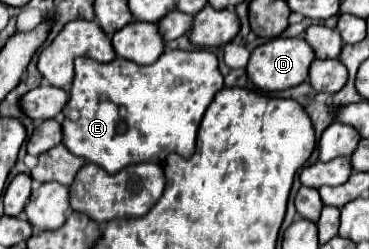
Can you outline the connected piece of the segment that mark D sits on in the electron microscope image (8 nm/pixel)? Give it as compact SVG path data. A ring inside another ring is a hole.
M276 37L264 45L258 45L252 55L250 61L246 65L246 73L248 79L262 91L282 91L282 89L290 89L300 85L306 75L308 75L308 67L314 61L314 53L312 47L302 39L302 37Z

